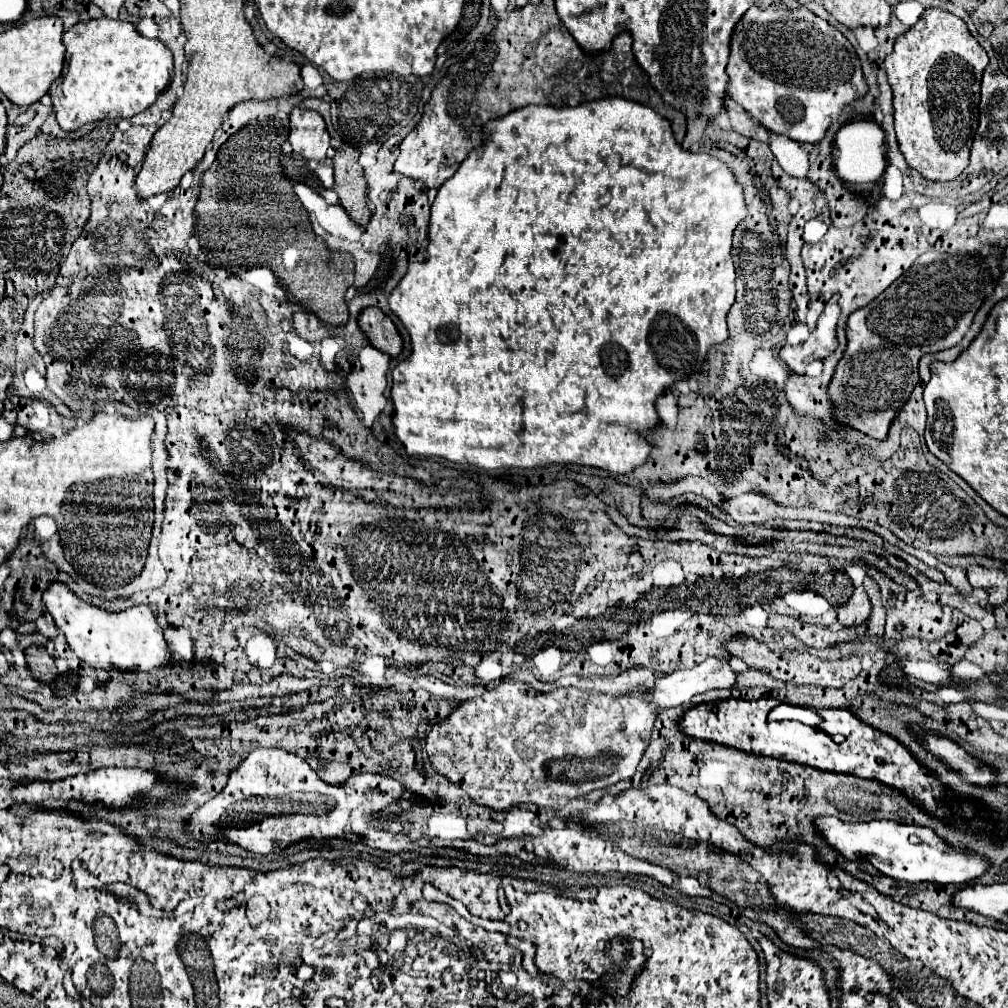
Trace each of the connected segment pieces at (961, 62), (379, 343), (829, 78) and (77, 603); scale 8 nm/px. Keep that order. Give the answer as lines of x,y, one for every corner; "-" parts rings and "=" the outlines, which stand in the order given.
926,9
916,25
912,25
894,43
894,51
886,57
886,75
894,91
894,127
908,165
922,173
928,181
952,181
968,167
968,151
972,145
974,119
966,119
966,97
980,97
982,71
988,55
982,45
968,33
964,21
942,9
=
368,307
358,315
358,323
362,331
366,333
368,341
380,349
382,353
390,357
398,357
404,349
402,335
398,333
396,325
390,321
388,315
384,315
378,307
=
772,3
766,9
750,7
738,21
730,41
730,61
726,67
728,97
744,107
760,125
772,133
788,135
798,143
818,143
832,121
838,119
844,105
866,95
868,87
850,41
828,21
810,9
786,9
=
52,581
42,595
42,601
48,613
54,617
58,629
66,635
70,649
92,667
102,667
102,669
114,667
120,671
150,671
154,667
166,665
170,659
162,627
156,623
154,613
146,605
134,605
126,611
114,613
84,603
62,581

